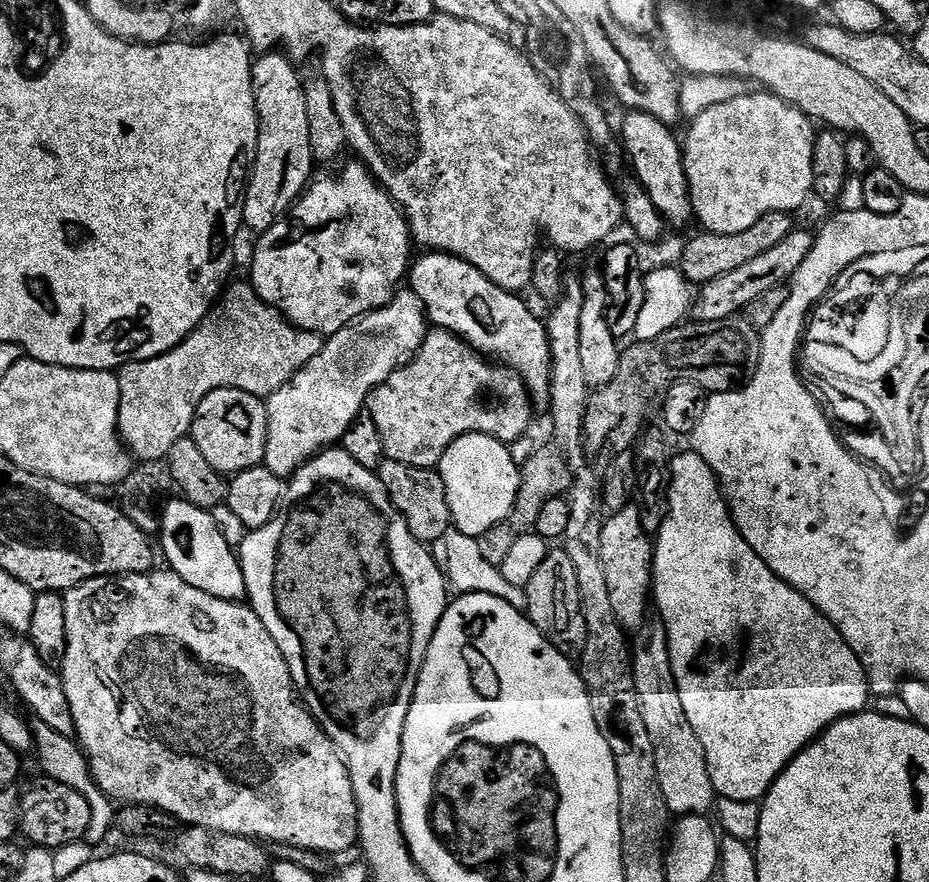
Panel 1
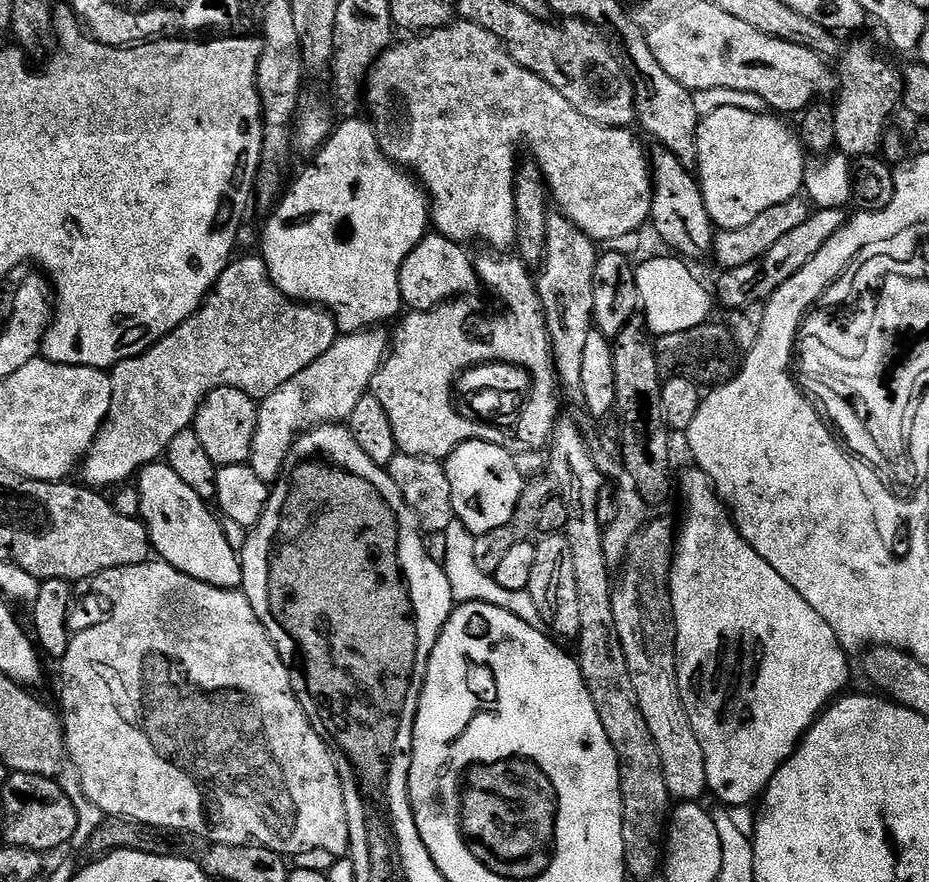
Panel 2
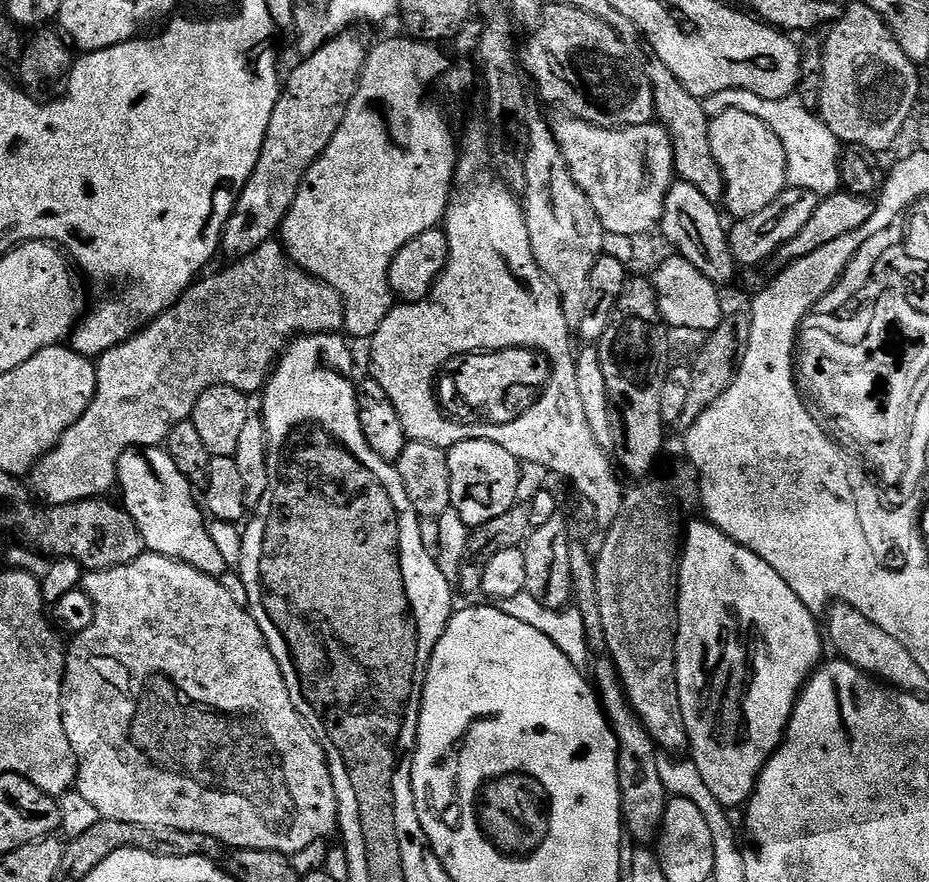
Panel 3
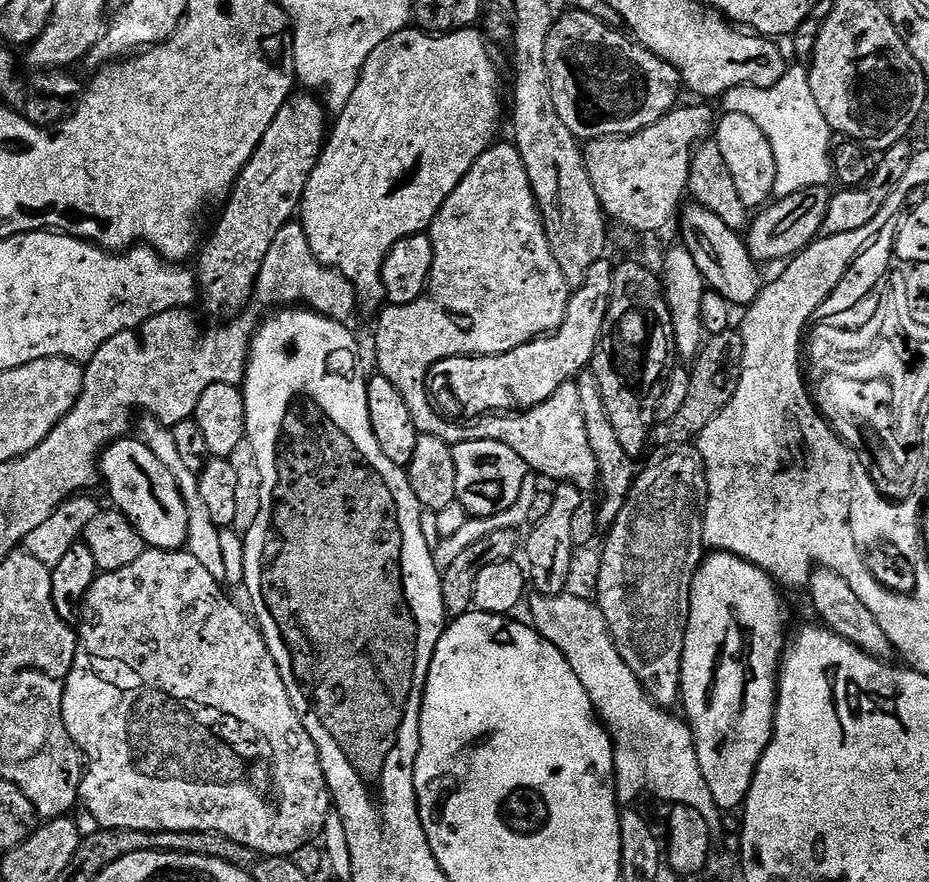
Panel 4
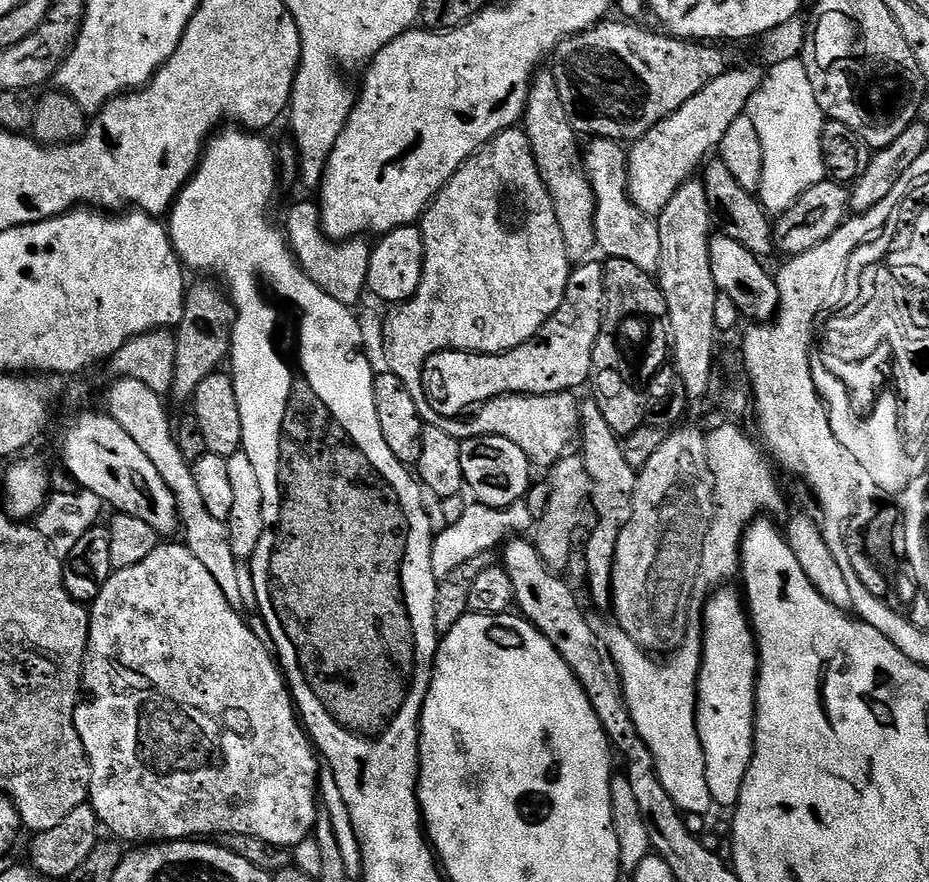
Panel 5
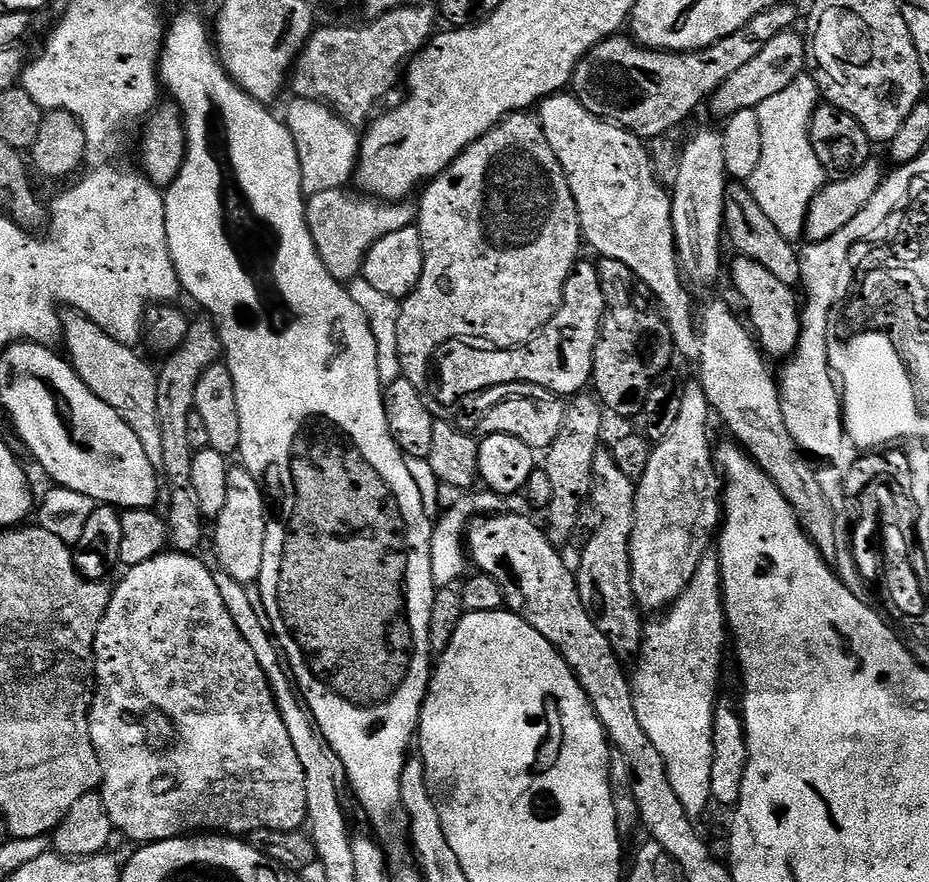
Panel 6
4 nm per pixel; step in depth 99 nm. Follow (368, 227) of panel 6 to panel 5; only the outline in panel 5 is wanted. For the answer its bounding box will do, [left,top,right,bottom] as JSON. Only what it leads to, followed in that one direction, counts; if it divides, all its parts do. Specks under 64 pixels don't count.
[286,203,370,306]

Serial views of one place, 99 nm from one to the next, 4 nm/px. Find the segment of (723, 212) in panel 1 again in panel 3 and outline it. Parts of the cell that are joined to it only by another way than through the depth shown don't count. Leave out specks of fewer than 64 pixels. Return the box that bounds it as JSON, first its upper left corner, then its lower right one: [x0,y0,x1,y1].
[710,110,789,218]

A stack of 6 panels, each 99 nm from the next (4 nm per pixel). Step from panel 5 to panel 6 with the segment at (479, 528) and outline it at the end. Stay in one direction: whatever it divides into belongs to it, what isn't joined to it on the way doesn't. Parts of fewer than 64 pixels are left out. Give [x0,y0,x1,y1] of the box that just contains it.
[430,483,530,588]

